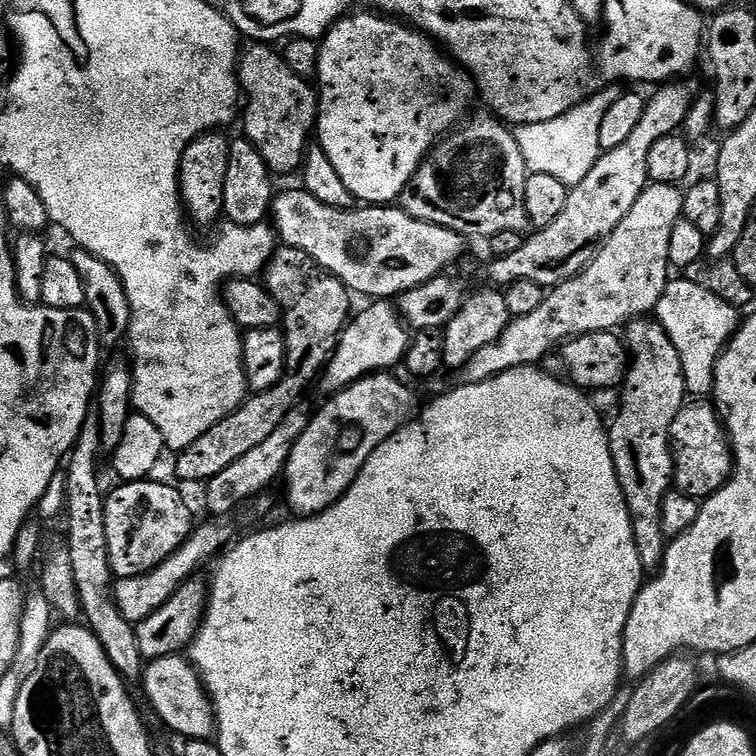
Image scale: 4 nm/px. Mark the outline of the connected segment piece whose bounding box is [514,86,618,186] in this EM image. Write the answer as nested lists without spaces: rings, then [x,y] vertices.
[[[604,86],[601,92],[589,95],[574,105],[566,114],[558,118],[550,118],[550,122],[534,122],[533,124],[517,124],[514,135],[518,142],[518,150],[522,150],[522,158],[526,162],[529,173],[550,174],[558,178],[558,182],[574,185],[582,182],[602,155],[598,133],[602,127],[602,118],[610,106],[614,106],[618,92],[615,87]]]

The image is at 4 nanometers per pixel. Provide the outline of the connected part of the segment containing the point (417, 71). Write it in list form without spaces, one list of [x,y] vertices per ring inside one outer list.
[[[356,10],[341,16],[319,46],[320,61],[315,75],[320,80],[315,126],[318,143],[326,150],[326,158],[330,158],[342,182],[346,182],[346,190],[357,201],[368,206],[391,205],[399,201],[404,187],[412,181],[438,138],[465,119],[464,104],[459,100],[465,69],[419,28],[376,10]]]

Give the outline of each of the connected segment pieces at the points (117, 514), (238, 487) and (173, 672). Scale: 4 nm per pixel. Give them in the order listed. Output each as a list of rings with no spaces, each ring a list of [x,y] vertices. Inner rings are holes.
[[[156,478],[133,480],[119,486],[107,493],[104,502],[106,546],[113,577],[134,578],[166,562],[192,533],[194,519],[183,494],[168,484],[159,484]]]
[[[297,406],[289,410],[286,418],[278,422],[278,426],[258,446],[251,448],[243,458],[237,458],[222,474],[214,474],[212,480],[207,481],[204,492],[204,500],[213,517],[228,518],[233,515],[239,504],[247,505],[253,498],[265,491],[267,484],[272,484],[283,477],[284,467],[288,464],[290,450],[294,450],[294,442],[302,438],[302,430],[306,430],[310,412],[304,406]]]
[[[183,655],[167,656],[151,661],[142,673],[142,685],[156,716],[172,732],[185,741],[212,740],[216,730],[216,714],[208,691],[200,681],[200,673]]]

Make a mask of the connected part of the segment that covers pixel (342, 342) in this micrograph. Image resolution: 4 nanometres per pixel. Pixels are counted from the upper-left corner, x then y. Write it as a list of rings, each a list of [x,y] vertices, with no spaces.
[[[376,298],[368,304],[360,313],[353,315],[345,325],[343,332],[336,342],[336,348],[328,358],[328,363],[322,369],[318,385],[324,394],[335,394],[344,388],[349,388],[351,384],[361,379],[363,376],[370,376],[374,372],[388,372],[395,366],[403,365],[404,356],[408,353],[410,343],[410,332],[406,327],[395,303],[384,298]]]

